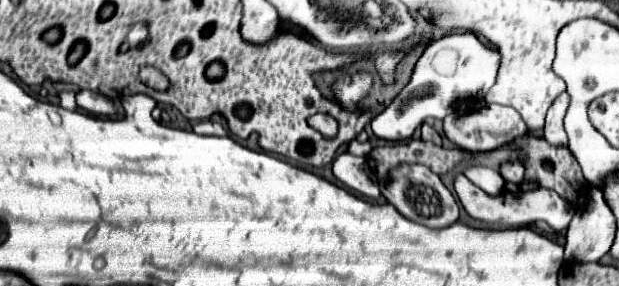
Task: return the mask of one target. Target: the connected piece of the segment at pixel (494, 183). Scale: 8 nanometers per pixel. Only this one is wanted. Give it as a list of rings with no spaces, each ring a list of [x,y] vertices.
[[[469,166],[465,168],[463,172],[475,186],[483,188],[487,194],[491,196],[497,196],[501,190],[503,190],[503,176],[499,174],[499,170],[495,168],[485,168],[485,166]]]

